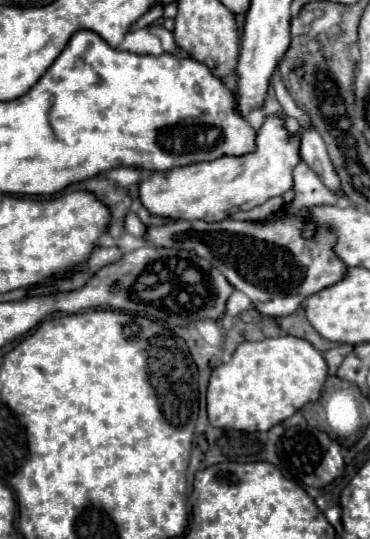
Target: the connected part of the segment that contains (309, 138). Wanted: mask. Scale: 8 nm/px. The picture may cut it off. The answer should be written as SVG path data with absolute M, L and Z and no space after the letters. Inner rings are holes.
M302 128L300 138L302 138L302 144L300 144L302 160L320 176L320 180L324 182L324 186L328 190L342 194L340 192L340 178L336 176L336 170L332 166L332 160L326 152L326 144L320 138L320 134L314 128Z

